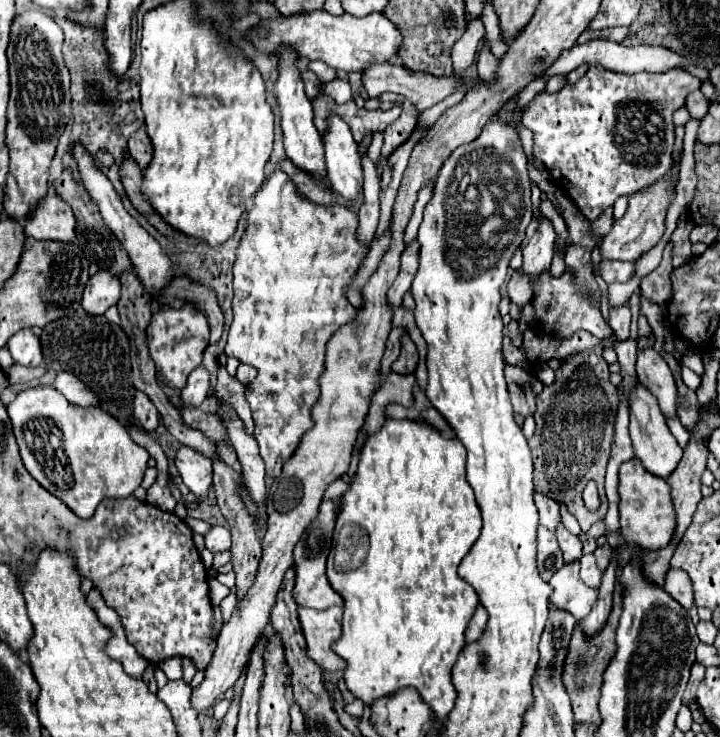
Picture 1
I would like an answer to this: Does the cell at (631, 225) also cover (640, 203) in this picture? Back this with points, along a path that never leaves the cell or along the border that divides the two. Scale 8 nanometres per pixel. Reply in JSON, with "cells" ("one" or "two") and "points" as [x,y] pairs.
{"cells":"one","points":[[635,213]]}

